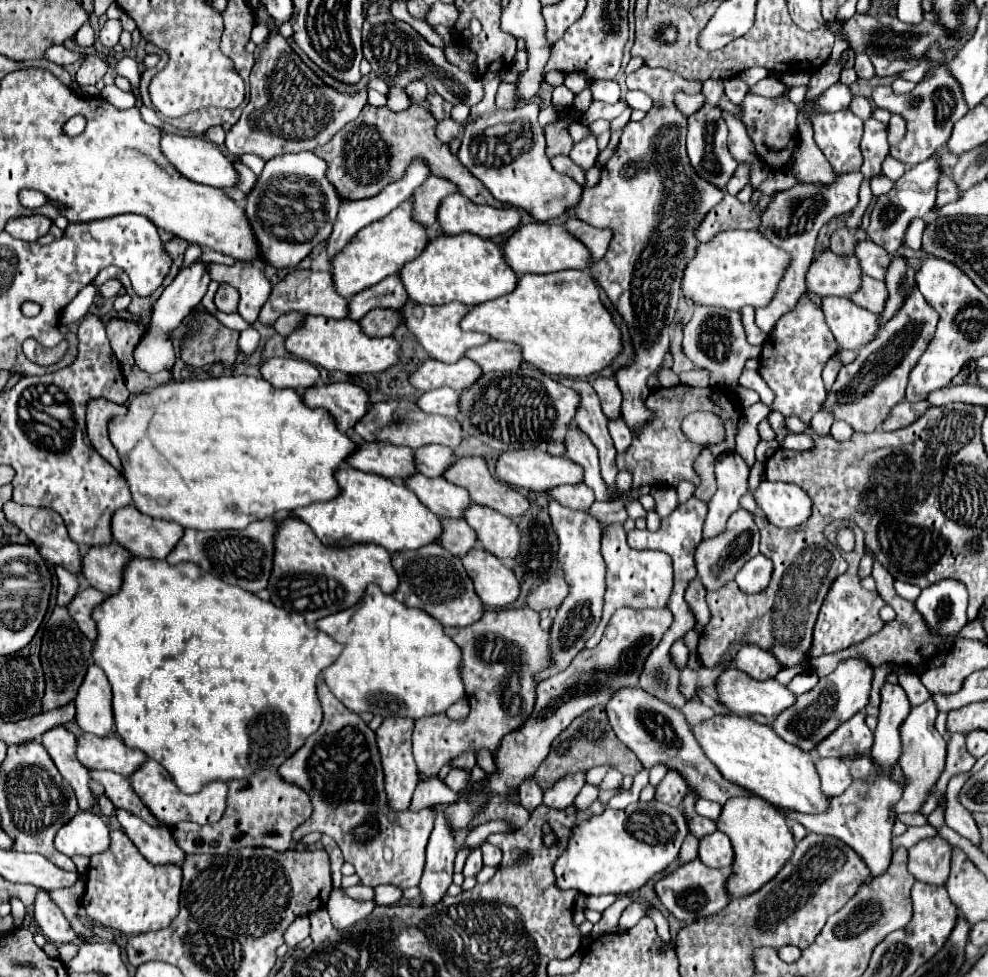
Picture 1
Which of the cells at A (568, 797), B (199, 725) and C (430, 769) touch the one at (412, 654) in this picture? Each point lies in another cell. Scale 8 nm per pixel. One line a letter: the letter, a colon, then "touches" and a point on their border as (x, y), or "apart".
A: apart
B: touches (336, 641)
C: touches (461, 661)

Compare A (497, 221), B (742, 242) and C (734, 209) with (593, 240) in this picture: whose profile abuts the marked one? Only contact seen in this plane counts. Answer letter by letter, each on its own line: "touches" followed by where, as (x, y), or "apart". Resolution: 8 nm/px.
A: apart
B: apart
C: apart

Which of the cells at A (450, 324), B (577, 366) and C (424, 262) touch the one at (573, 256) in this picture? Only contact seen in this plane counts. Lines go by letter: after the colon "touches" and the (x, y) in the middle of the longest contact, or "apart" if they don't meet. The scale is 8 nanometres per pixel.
A: apart
B: touches (554, 272)
C: touches (508, 264)

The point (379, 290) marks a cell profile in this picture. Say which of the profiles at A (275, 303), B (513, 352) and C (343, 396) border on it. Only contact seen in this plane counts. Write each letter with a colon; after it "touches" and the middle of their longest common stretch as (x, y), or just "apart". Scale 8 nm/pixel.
A: touches (348, 308)
B: apart
C: apart

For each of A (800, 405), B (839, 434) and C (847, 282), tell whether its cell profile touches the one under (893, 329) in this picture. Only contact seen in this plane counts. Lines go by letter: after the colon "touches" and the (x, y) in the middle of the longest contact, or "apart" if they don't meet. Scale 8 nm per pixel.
A: touches (824, 400)
B: touches (847, 423)
C: apart

